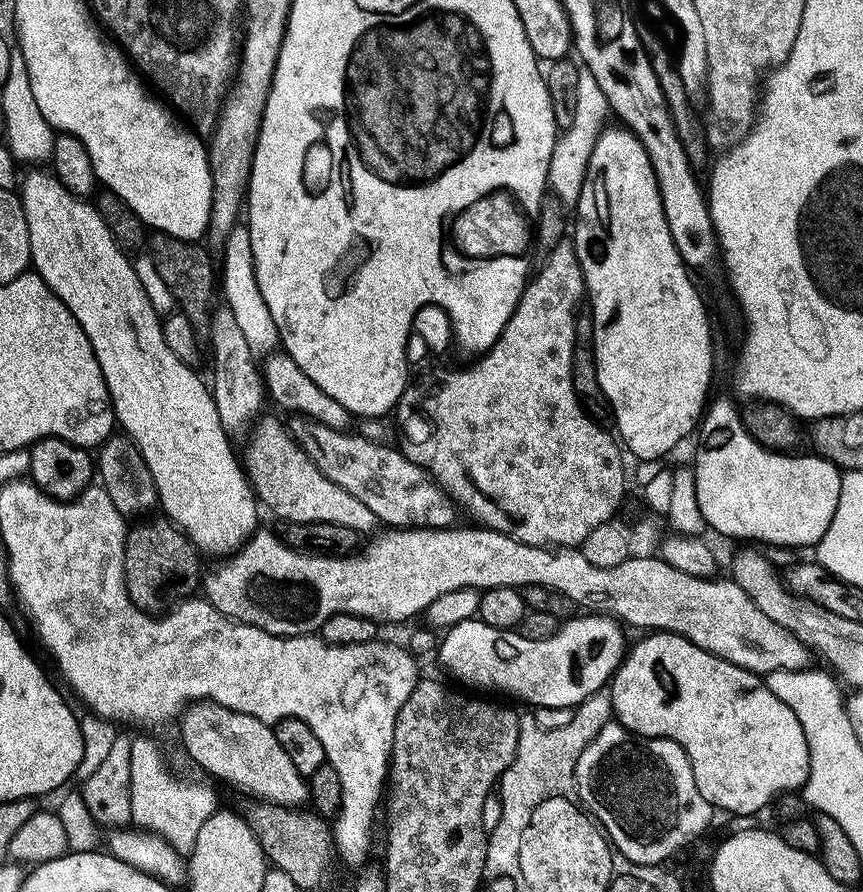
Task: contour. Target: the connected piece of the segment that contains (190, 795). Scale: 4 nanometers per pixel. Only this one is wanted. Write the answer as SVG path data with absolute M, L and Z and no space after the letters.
M160 759L160 768L144 768L144 764L140 764L140 776L136 776L136 772L130 772L130 810L132 811L132 824L162 837L165 842L171 844L172 847L181 854L191 853L192 844L198 838L198 830L202 830L202 822L206 822L206 818L211 816L213 812L217 811L217 808L216 792L210 785L199 784L196 780L179 780L179 778L171 772L171 767L167 759Z

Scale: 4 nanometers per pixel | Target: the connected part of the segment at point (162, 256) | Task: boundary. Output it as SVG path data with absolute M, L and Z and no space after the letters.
M163 234L153 235L150 240L150 255L154 266L158 266L158 274L162 274L162 282L172 291L173 301L179 311L187 316L193 324L203 326L212 312L212 299L218 296L218 268L212 264L212 256L203 248L204 244L176 240Z

